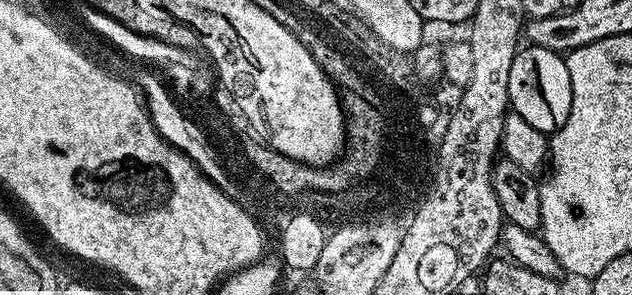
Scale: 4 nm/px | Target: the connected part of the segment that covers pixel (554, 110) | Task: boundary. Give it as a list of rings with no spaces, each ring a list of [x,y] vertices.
[[[537,45],[521,48],[510,67],[508,103],[511,112],[526,119],[526,123],[530,123],[530,127],[534,127],[539,133],[551,135],[566,123],[571,102],[570,71],[566,67],[564,57]]]

